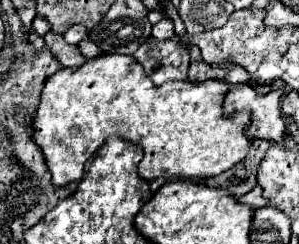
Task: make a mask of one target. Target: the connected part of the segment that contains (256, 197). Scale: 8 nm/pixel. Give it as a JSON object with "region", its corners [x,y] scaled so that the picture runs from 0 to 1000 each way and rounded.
{"region":[[[853,762],[833,795],[806,803],[806,828],[813,828],[813,836],[833,836],[833,844],[846,844],[846,852],[880,852],[880,844],[900,844],[900,836],[906,836],[893,811],[880,811],[866,762]]]}

